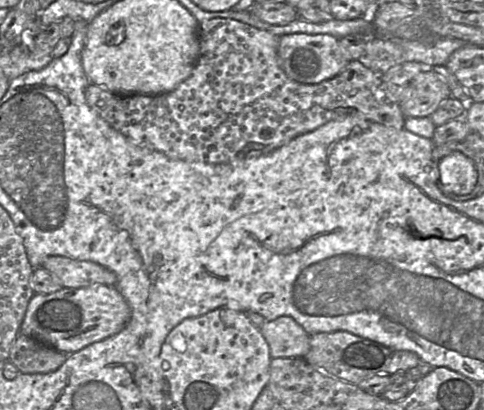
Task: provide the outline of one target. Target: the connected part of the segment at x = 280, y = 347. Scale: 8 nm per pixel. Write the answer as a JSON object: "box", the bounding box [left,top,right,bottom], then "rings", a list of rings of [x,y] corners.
{"box":[261,318,310,358],"rings":[[[293,318],[268,320],[261,328],[272,358],[304,358],[310,349],[310,335]]]}

